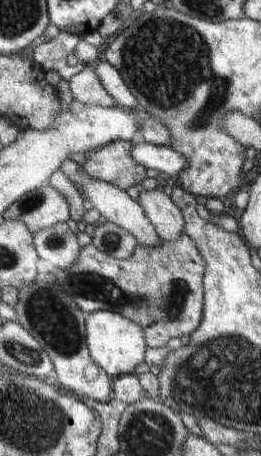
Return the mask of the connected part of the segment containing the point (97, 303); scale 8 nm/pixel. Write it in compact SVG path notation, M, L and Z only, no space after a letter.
M182 232L176 240L159 238L157 246L138 244L134 254L125 260L103 254L92 244L86 245L79 253L79 258L65 270L57 269L53 274L59 286L67 294L75 306L84 314L97 310L107 310L125 315L131 322L138 323L145 335L145 343L149 348L161 348L169 338L177 338L183 334L191 334L198 328L202 320L203 300L202 278L205 276L205 260L199 254L195 243Z

